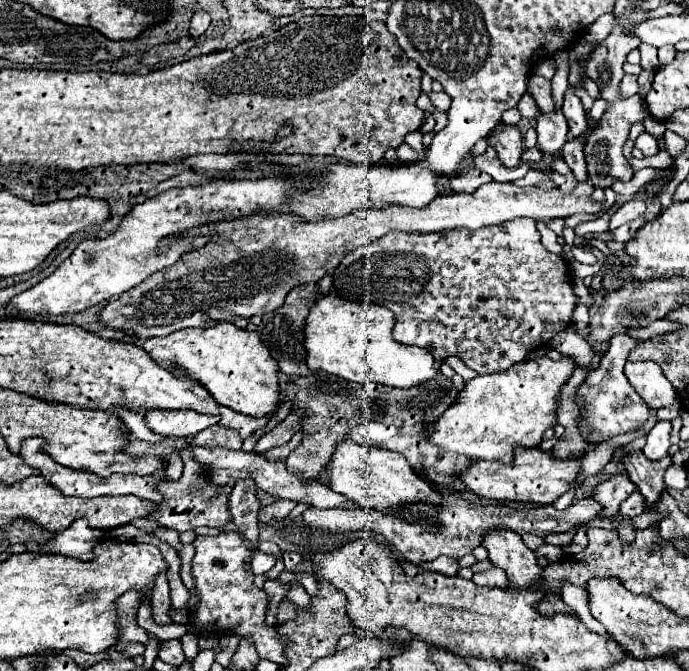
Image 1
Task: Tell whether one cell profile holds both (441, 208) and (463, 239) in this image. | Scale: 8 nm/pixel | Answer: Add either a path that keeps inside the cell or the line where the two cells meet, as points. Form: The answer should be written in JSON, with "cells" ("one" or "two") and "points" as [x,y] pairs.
{"cells":"two","points":[[392,232],[420,234],[437,233],[438,231],[459,228],[476,230],[487,227],[488,225],[503,224],[504,221],[514,220]]}

